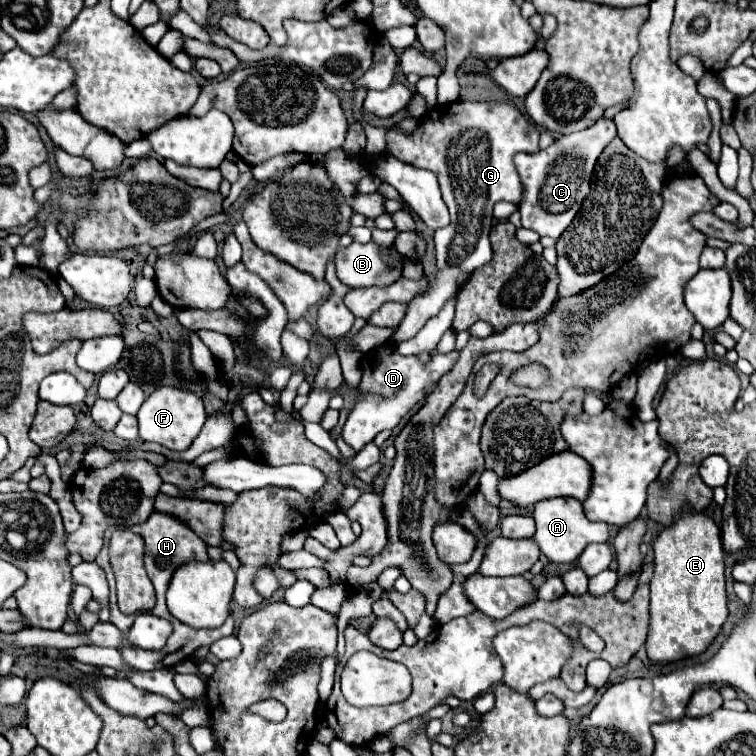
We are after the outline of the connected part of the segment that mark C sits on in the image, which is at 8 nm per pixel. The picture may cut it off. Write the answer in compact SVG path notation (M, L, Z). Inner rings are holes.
M599 118L597 124L569 136L559 136L555 142L535 154L517 154L515 166L525 186L523 202L519 204L523 228L535 230L539 236L559 238L579 212L585 196L589 194L589 178L601 150L617 136L611 118ZM557 164L557 172L553 170Z

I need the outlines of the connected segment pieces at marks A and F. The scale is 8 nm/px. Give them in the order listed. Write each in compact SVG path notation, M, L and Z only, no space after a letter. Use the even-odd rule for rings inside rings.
M575 498L541 500L535 504L533 516L537 522L535 542L551 562L575 562L587 544L607 542L609 538L609 526L603 522L589 522L583 512L583 504Z
M159 386L139 408L137 420L139 420L139 436L145 442L157 442L169 450L181 452L191 446L191 442L203 428L207 414L203 408L203 400L195 392L175 386Z

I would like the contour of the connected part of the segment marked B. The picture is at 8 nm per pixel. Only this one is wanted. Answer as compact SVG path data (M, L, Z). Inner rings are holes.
M353 242L347 248L339 248L335 254L335 266L337 266L337 278L349 286L349 288L367 288L367 286L389 286L395 280L401 278L403 266L405 266L407 258L403 254L397 252L397 248L391 246L381 246L377 242L369 242L369 244L357 244ZM383 252L389 252L389 256L395 260L393 266L389 266L383 258Z

